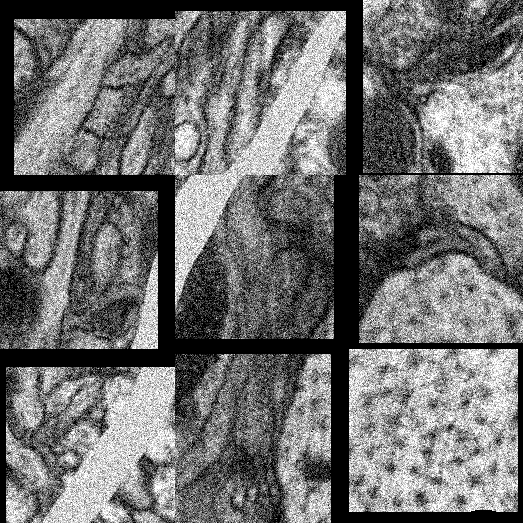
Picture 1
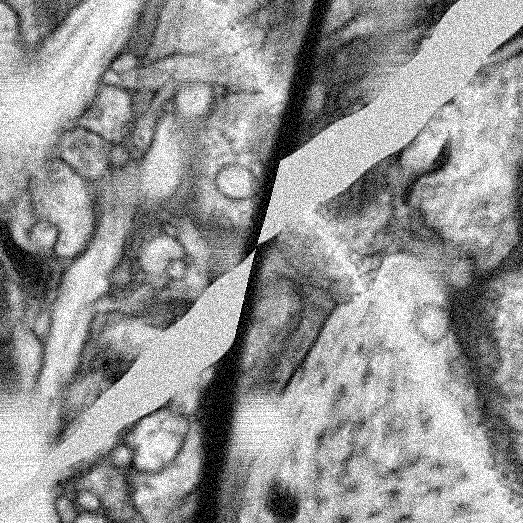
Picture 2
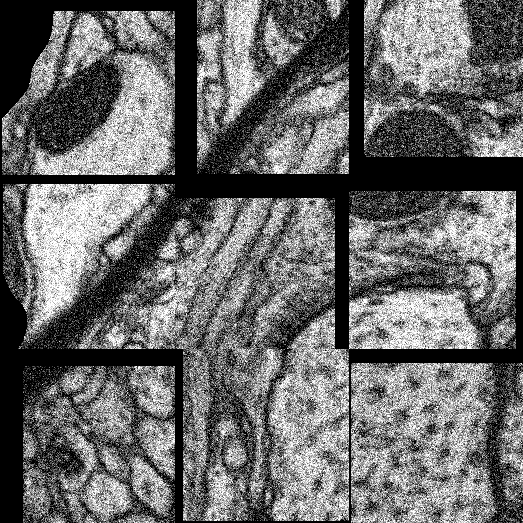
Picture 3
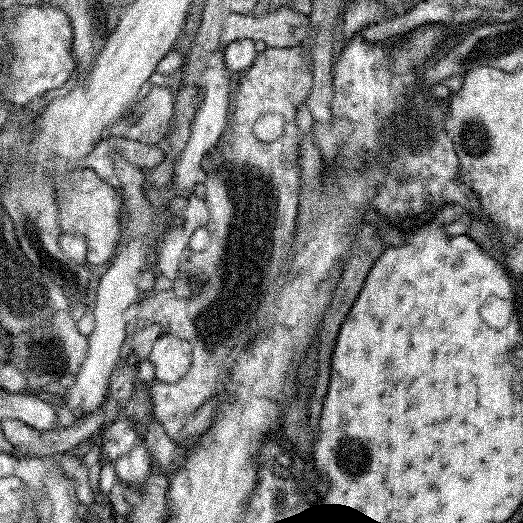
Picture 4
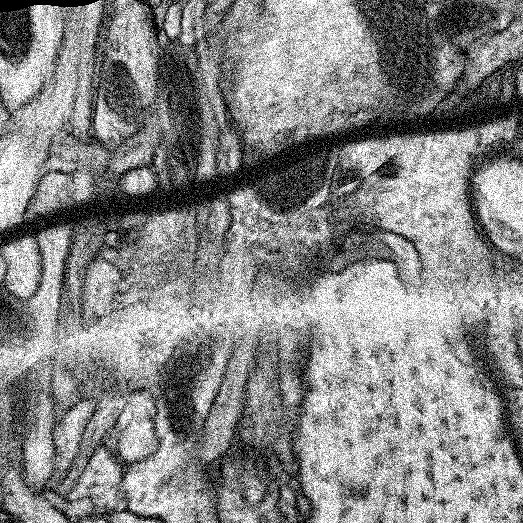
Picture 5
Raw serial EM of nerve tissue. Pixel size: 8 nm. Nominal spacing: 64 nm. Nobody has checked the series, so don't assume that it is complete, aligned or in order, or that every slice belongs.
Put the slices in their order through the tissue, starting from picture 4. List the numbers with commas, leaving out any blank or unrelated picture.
4, 2, 1, 5, 3

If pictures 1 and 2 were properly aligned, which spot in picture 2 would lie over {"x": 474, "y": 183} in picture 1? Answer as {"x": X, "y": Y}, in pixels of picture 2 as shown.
{"x": 467, "y": 184}

